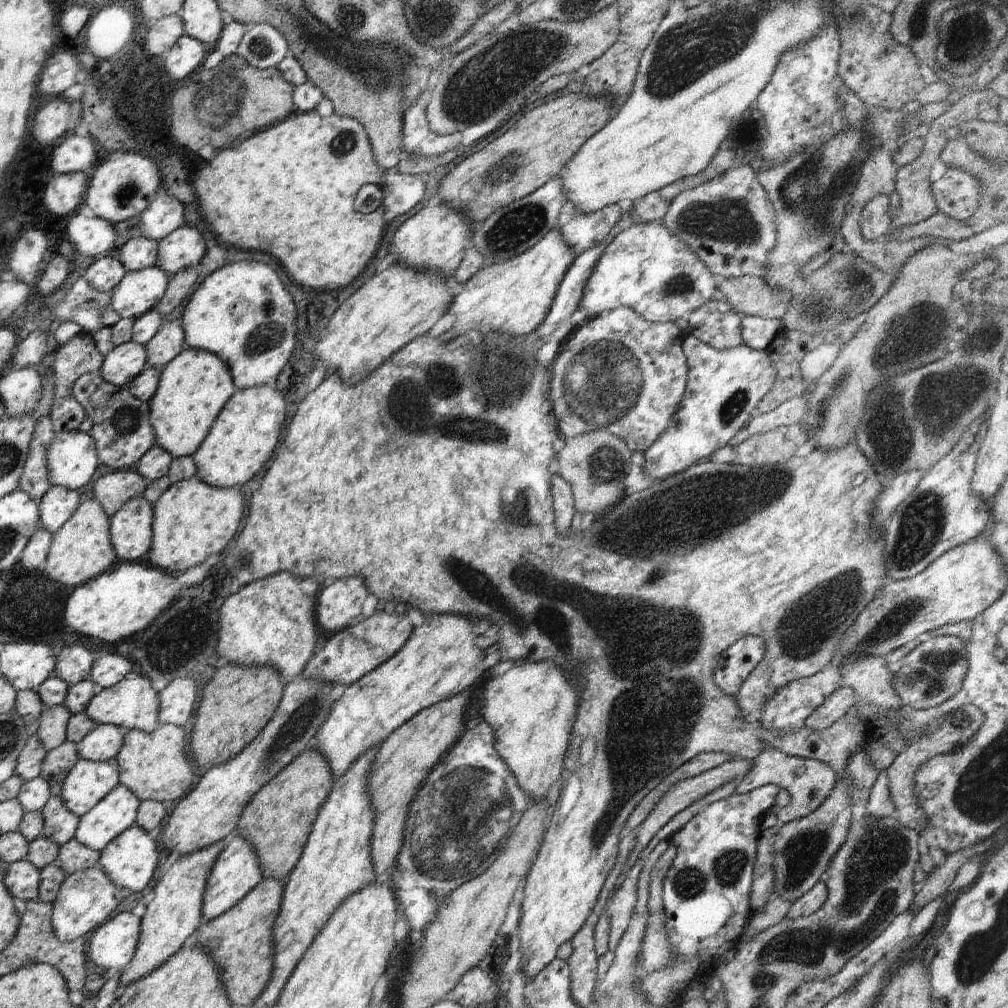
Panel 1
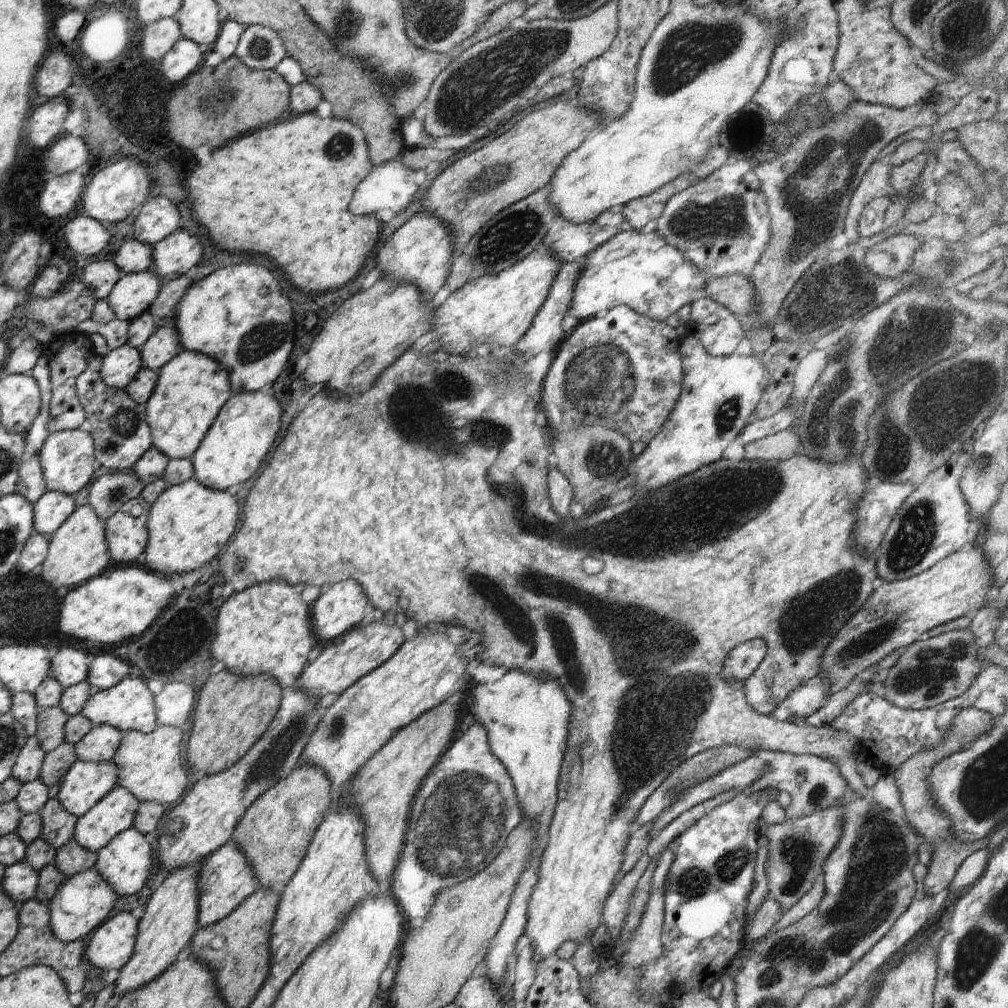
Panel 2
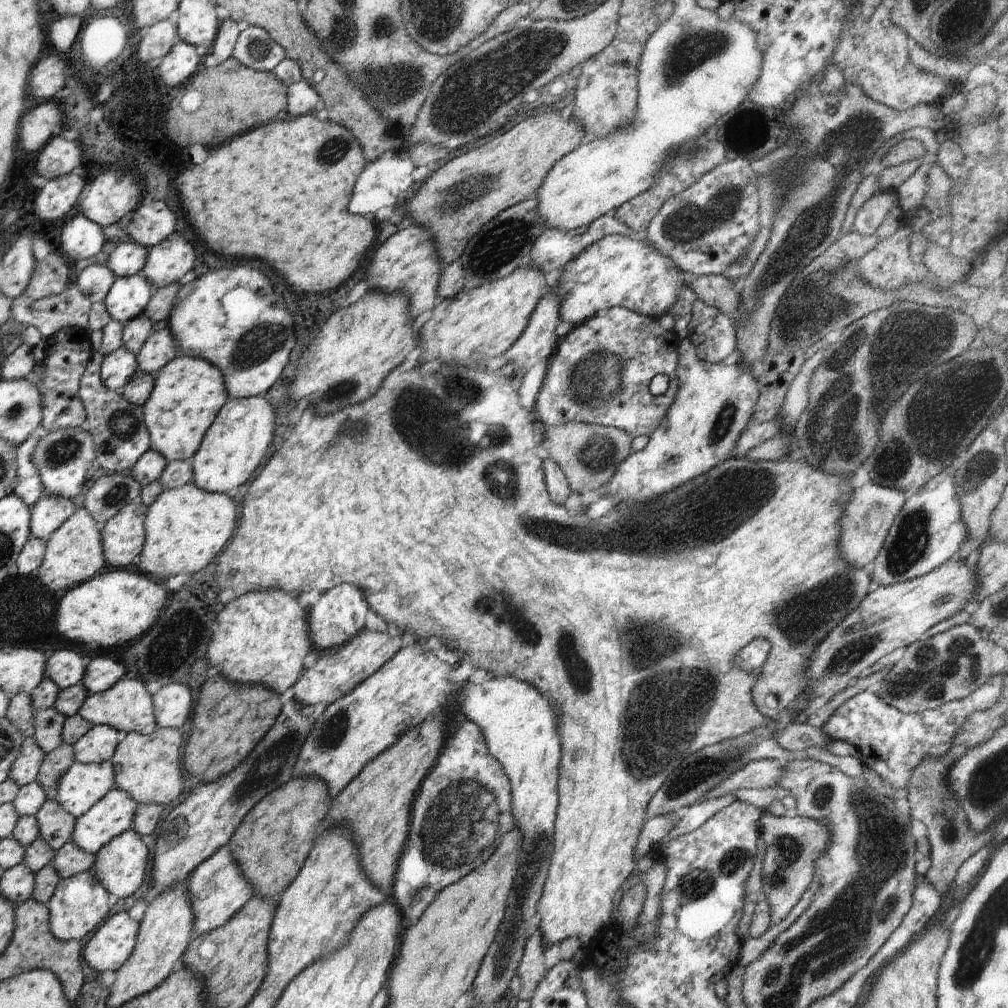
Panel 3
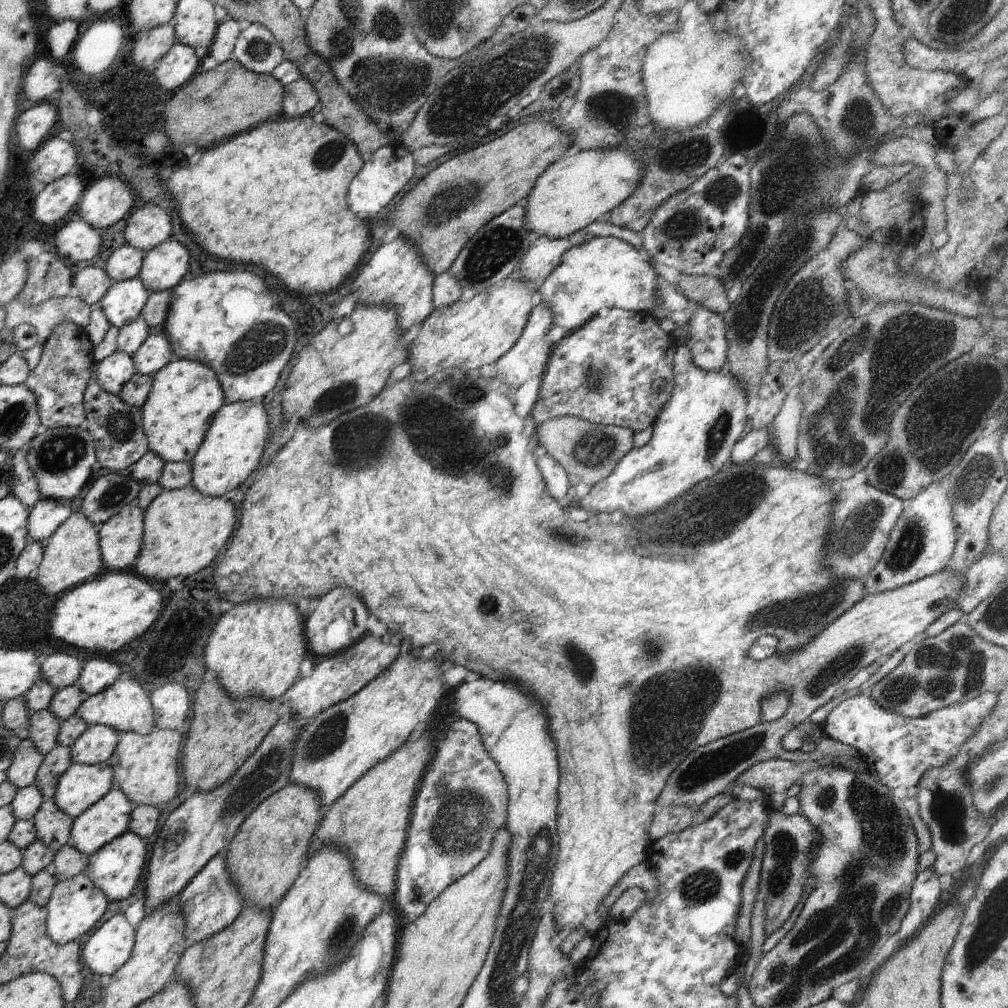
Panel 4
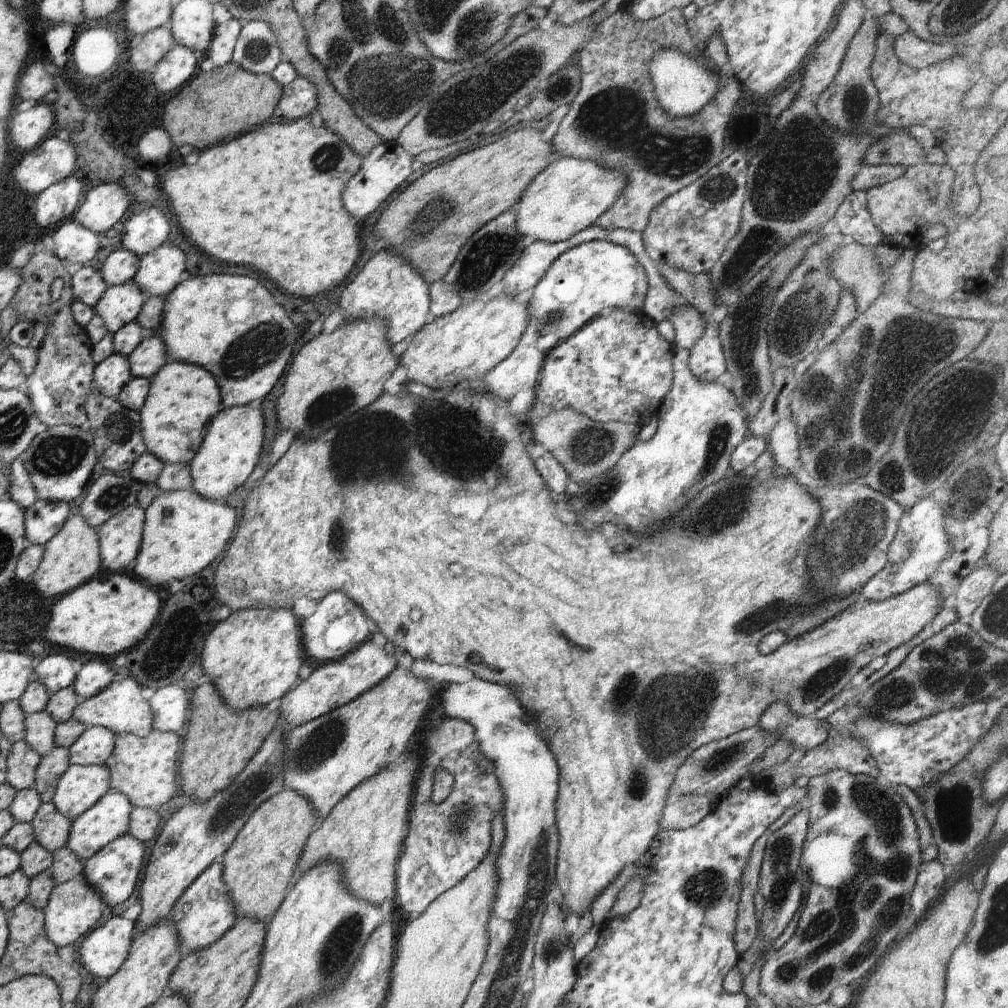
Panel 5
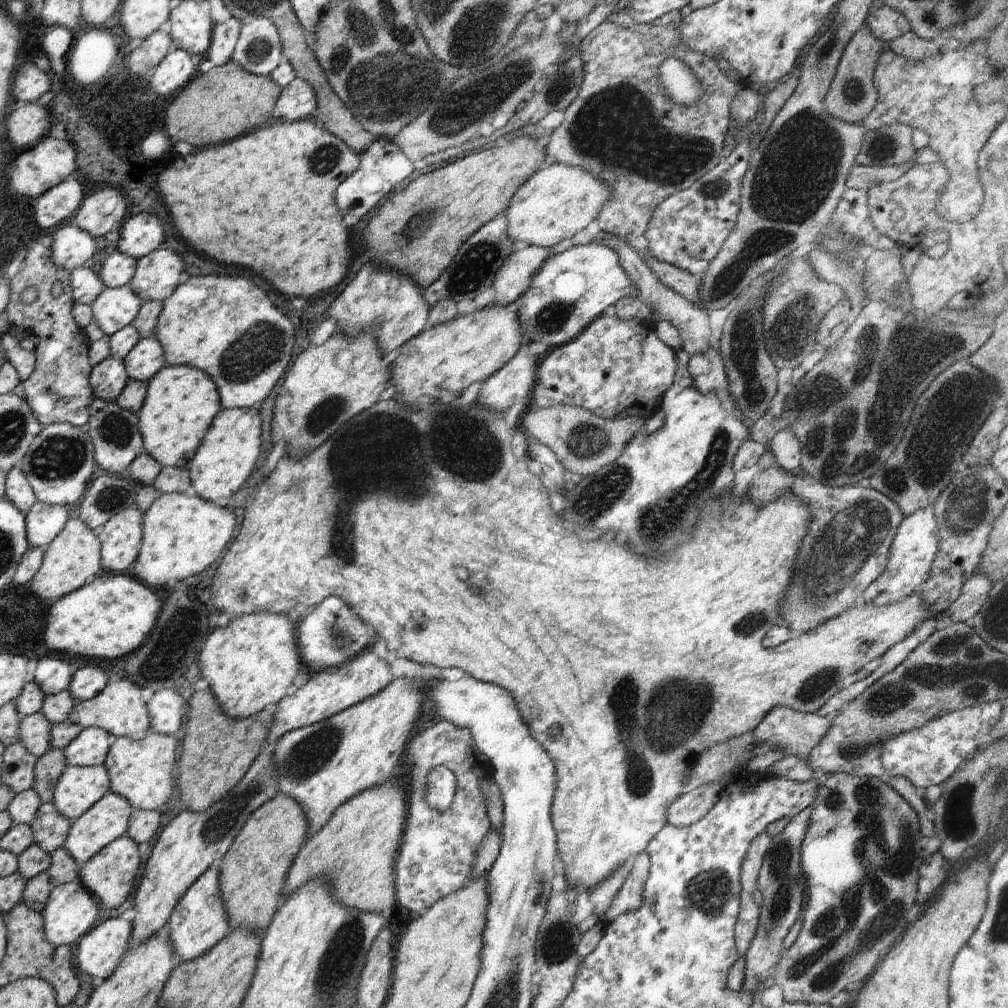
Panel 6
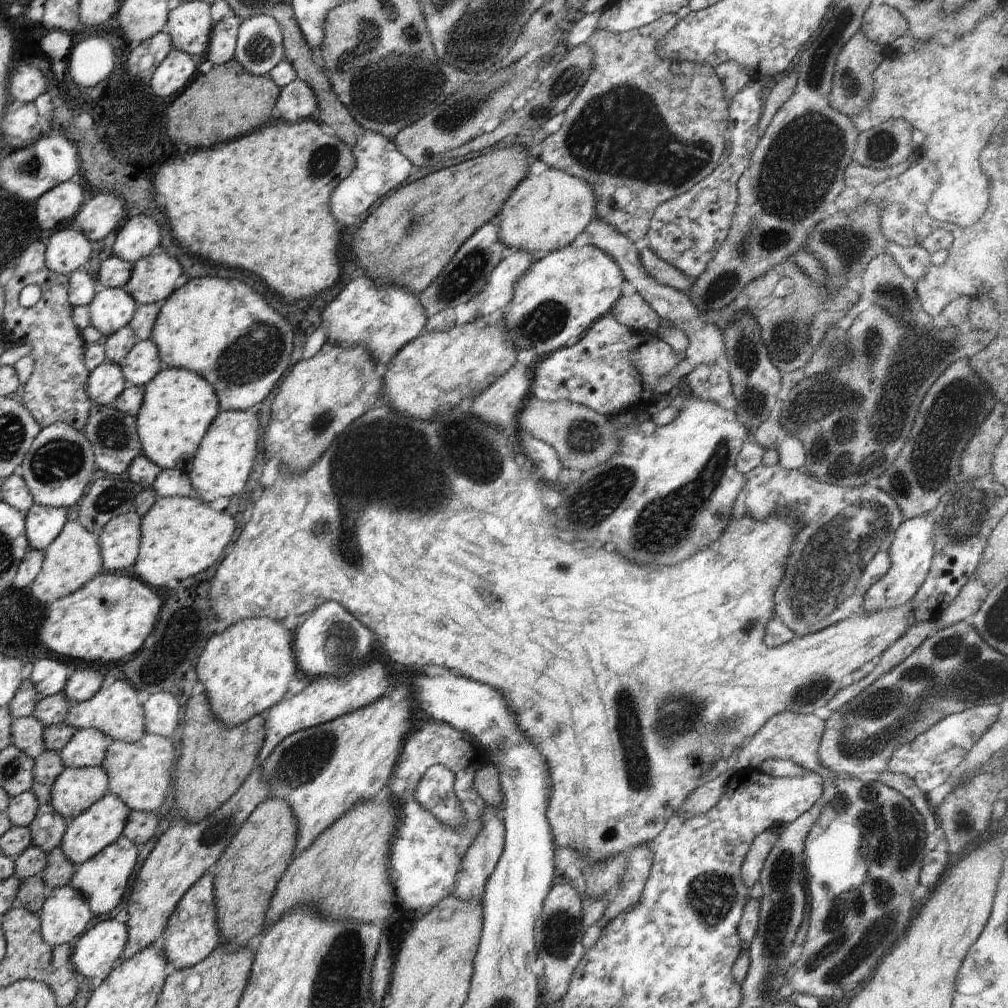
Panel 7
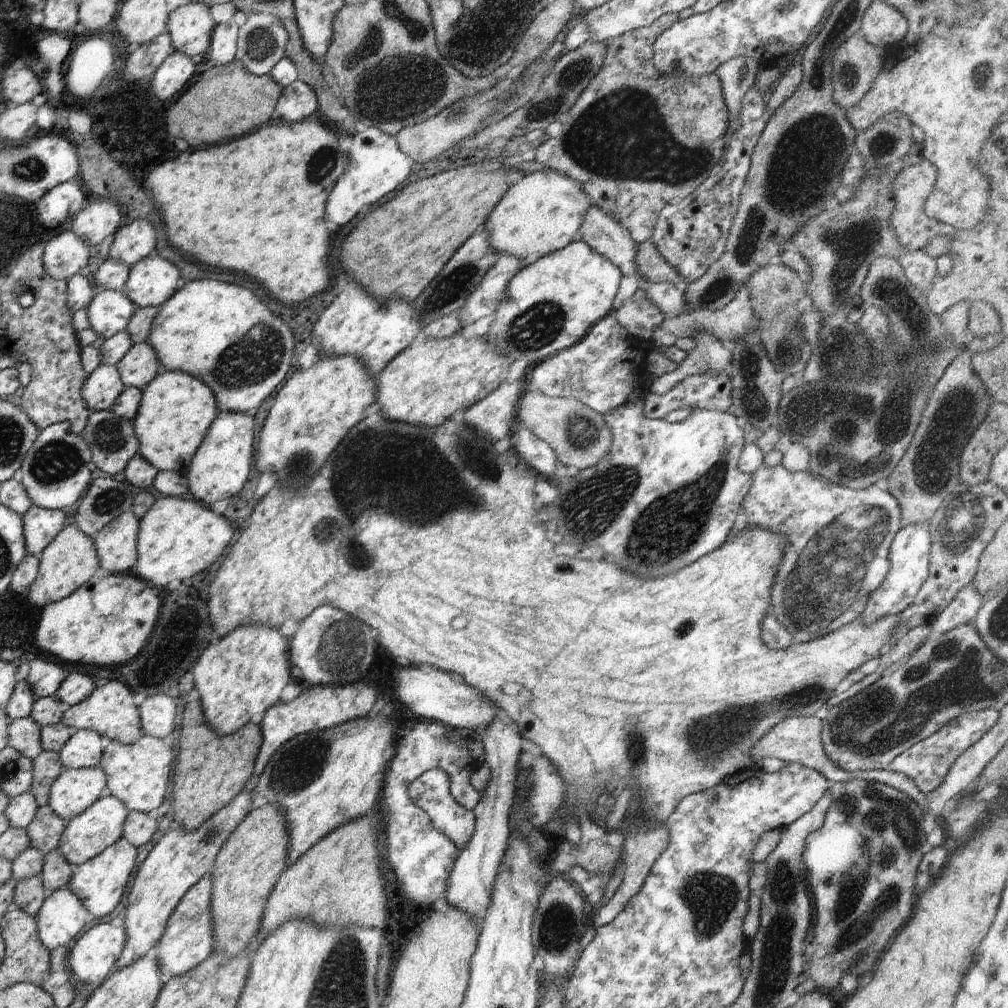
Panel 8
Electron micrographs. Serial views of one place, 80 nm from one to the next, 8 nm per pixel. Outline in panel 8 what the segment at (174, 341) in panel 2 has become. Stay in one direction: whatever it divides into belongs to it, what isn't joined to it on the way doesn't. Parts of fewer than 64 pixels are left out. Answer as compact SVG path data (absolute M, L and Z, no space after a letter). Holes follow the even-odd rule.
M147 341L133 344L122 360L115 365L125 388L144 390L163 370L153 349Z

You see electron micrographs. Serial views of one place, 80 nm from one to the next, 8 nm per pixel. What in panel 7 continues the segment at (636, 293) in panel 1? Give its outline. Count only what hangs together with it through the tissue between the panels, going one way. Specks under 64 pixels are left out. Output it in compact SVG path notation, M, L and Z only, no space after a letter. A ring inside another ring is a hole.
M571 244L562 250L550 252L548 256L534 262L532 268L528 268L526 274L514 286L514 298L510 302L510 308L503 314L504 324L508 326L508 341L512 342L518 351L534 350L538 357L574 345L582 339L590 326L597 319L607 315L623 296L621 288L625 280L618 262L615 262L610 254L592 244Z

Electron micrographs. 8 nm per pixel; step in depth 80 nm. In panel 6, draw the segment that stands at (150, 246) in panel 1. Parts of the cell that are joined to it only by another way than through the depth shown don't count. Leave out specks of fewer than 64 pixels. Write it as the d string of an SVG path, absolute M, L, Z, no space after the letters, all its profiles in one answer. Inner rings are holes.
M115 251L106 258L99 278L106 287L122 287L128 285L134 277L138 259L131 258L128 254Z

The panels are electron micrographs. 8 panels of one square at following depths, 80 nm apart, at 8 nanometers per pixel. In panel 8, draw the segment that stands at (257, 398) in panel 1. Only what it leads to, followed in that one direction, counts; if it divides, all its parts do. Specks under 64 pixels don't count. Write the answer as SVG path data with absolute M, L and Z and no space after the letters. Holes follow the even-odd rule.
M220 411L212 422L208 433L196 450L190 466L183 472L187 481L188 496L200 504L213 505L223 499L230 499L237 495L247 484L254 451L254 420L252 413L234 413Z

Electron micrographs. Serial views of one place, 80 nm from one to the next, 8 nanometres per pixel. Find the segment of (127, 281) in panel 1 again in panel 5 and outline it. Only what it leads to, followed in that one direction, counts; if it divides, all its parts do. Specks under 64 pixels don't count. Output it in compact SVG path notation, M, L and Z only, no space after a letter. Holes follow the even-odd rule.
M130 281L108 287L92 308L94 313L101 316L106 330L115 333L125 324L136 320L149 298Z

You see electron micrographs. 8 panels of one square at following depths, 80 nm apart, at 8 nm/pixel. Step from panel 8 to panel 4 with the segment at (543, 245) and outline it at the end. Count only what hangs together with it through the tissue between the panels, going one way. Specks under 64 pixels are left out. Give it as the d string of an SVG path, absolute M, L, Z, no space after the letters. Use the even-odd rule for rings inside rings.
M622 149L578 150L562 160L552 163L533 184L523 202L524 228L542 237L567 239L584 230L622 204L641 182L642 162L637 155Z

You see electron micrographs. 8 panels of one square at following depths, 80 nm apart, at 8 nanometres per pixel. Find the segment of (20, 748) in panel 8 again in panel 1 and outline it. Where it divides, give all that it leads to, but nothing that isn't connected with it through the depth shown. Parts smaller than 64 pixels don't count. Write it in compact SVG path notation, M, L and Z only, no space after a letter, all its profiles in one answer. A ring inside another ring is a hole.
M63 704L45 708L40 713L37 735L47 752L64 744L71 716L71 712Z

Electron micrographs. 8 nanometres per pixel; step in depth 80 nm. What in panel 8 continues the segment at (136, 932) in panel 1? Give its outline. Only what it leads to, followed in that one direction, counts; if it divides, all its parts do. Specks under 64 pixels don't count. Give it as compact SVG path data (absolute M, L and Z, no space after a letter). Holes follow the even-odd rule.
M98 924L74 942L66 960L68 970L83 983L102 985L112 974L125 943L123 926Z

